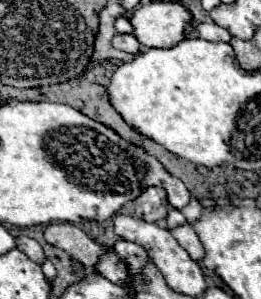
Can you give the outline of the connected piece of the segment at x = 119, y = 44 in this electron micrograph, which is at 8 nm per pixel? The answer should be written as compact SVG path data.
M115 34L113 38L113 46L117 50L123 50L123 52L129 52L129 54L137 54L141 44L139 40L133 36L133 34Z

